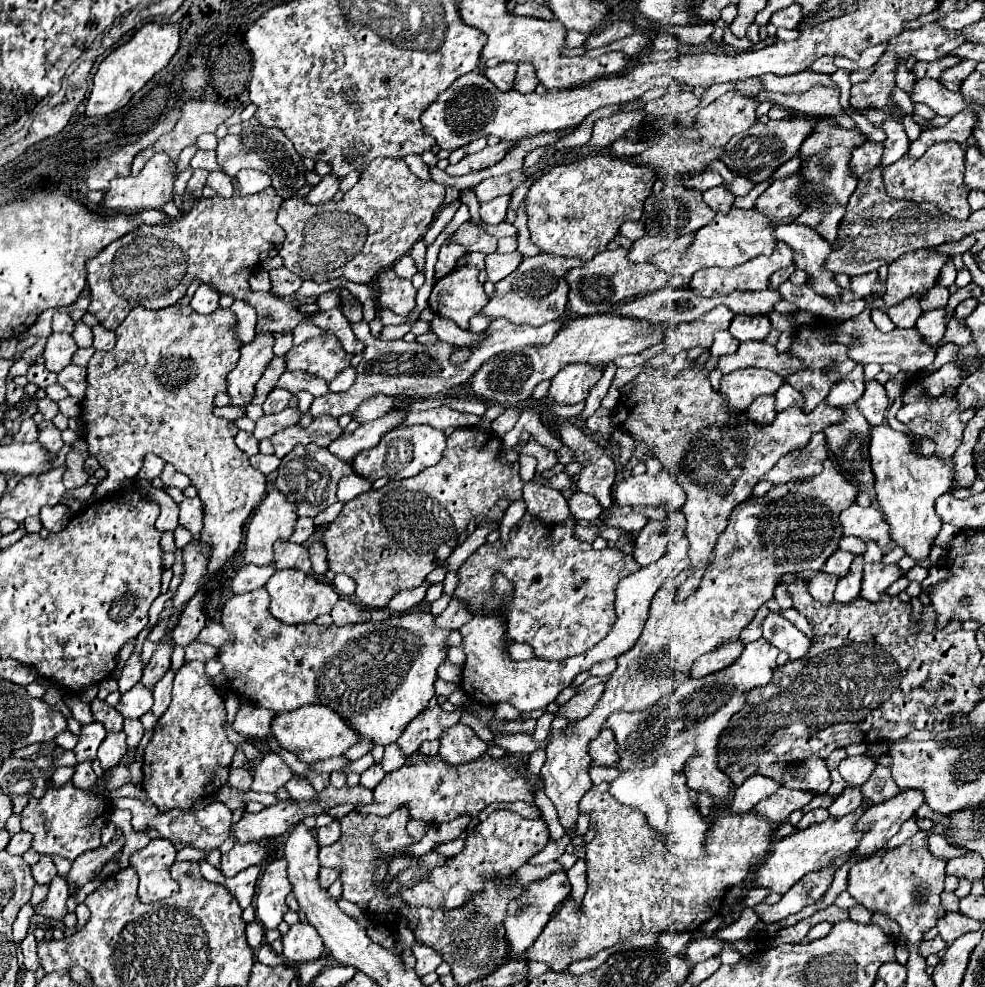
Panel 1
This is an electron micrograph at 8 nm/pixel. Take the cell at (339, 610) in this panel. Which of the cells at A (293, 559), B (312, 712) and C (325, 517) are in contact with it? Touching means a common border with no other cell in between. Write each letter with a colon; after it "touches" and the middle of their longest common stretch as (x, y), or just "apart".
A: apart
B: apart
C: apart

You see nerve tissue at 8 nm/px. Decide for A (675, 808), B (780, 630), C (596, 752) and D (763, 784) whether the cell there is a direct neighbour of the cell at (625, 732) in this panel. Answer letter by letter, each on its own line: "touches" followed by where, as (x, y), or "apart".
A: touches (684, 765)
B: touches (771, 644)
C: touches (615, 743)
D: touches (729, 796)

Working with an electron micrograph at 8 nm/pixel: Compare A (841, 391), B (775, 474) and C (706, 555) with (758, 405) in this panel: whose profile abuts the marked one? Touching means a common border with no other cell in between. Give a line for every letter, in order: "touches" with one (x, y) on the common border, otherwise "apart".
A: apart
B: apart
C: touches (757, 422)

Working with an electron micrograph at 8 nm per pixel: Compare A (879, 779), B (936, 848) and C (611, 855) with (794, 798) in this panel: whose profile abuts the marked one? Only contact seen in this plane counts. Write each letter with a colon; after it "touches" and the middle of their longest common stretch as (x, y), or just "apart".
A: apart
B: apart
C: touches (763, 817)

